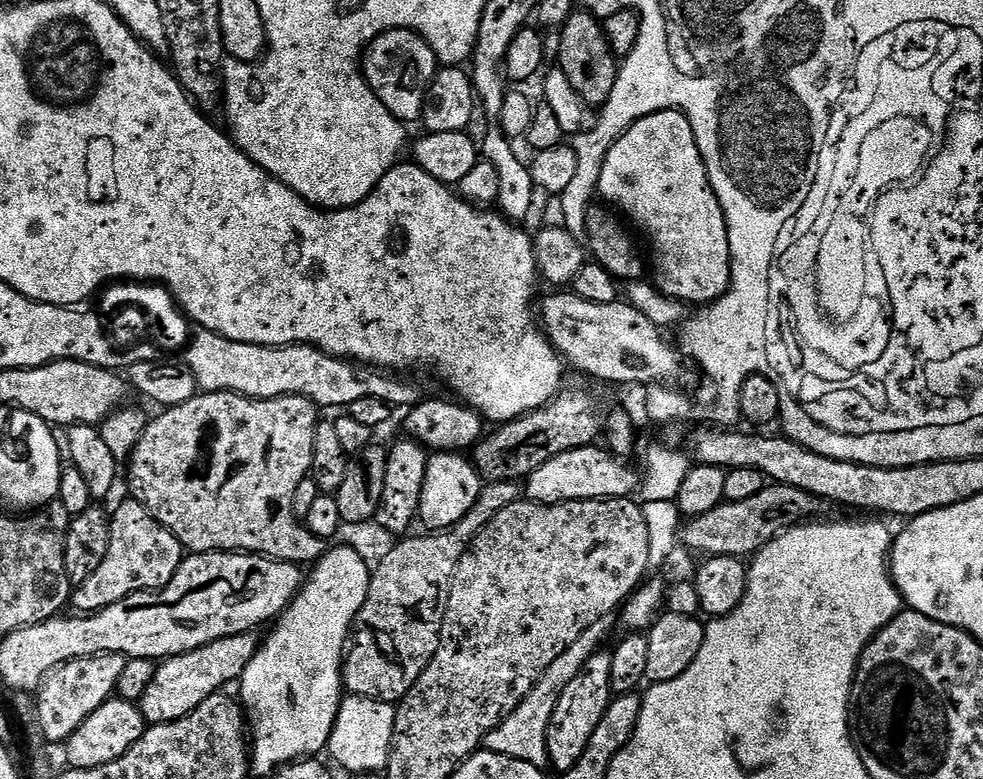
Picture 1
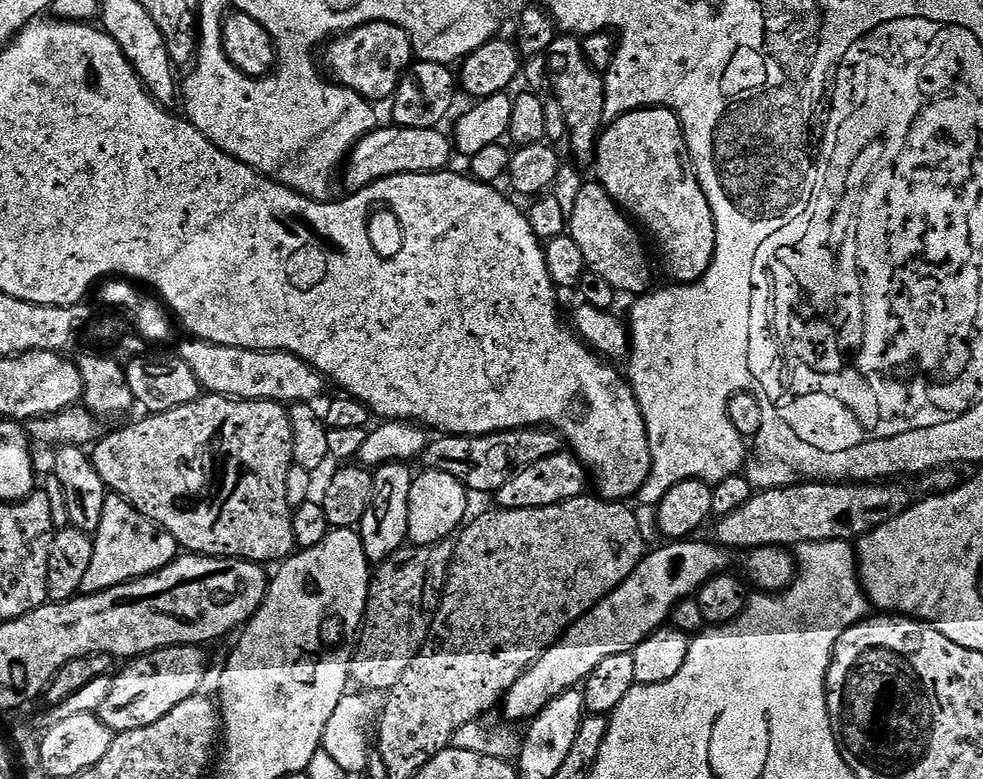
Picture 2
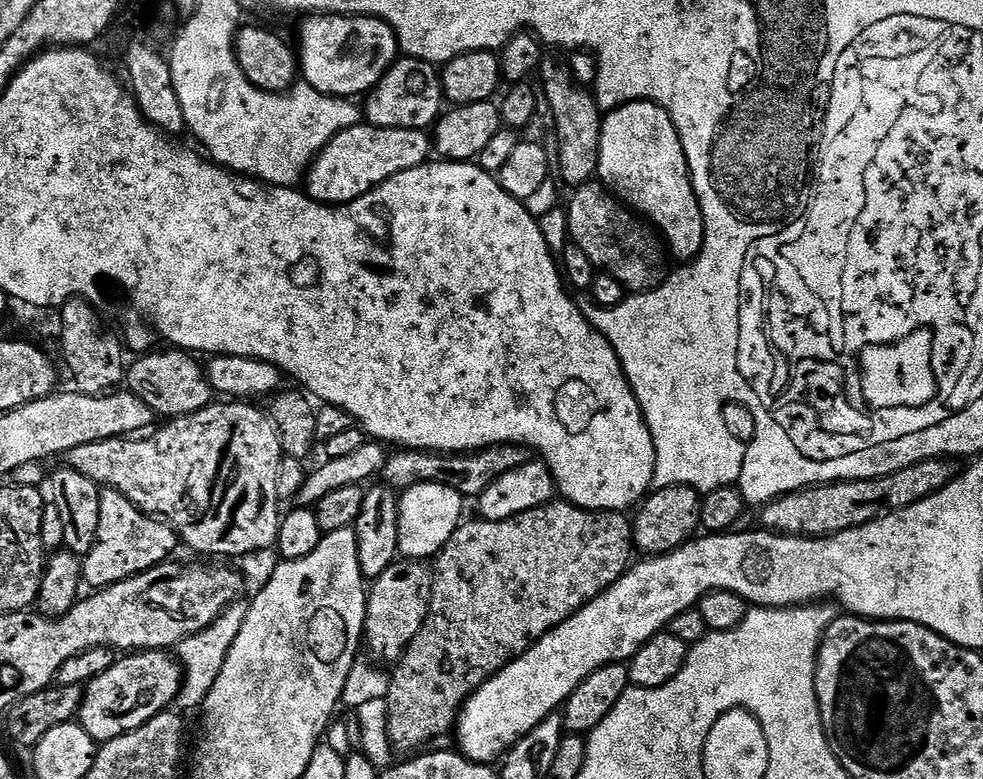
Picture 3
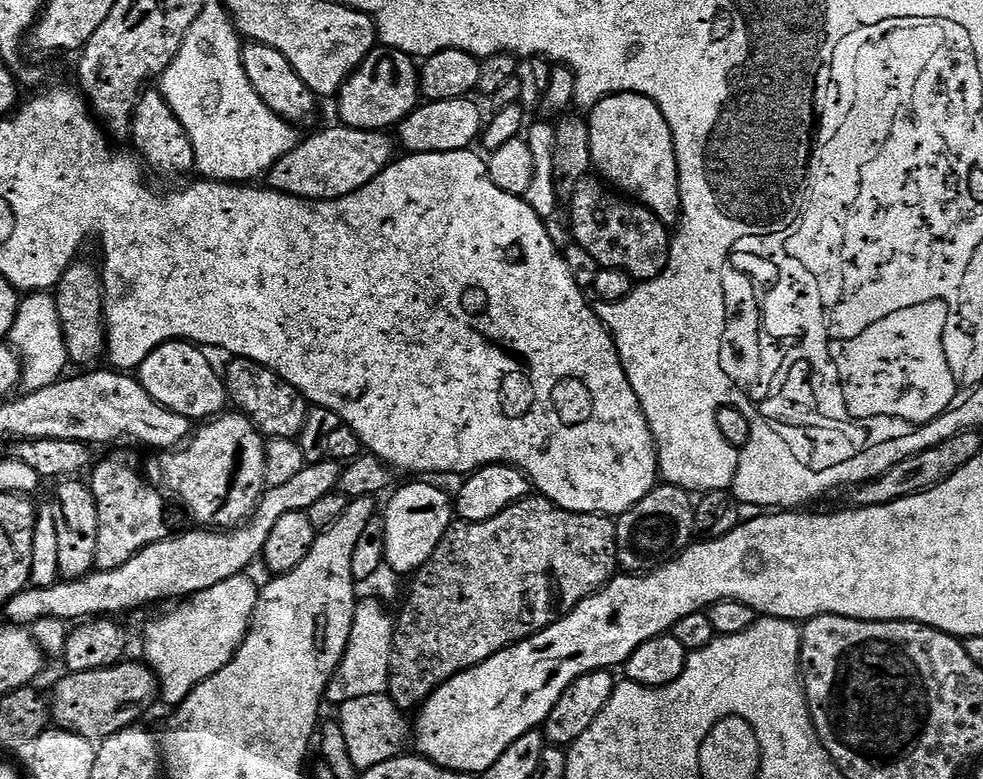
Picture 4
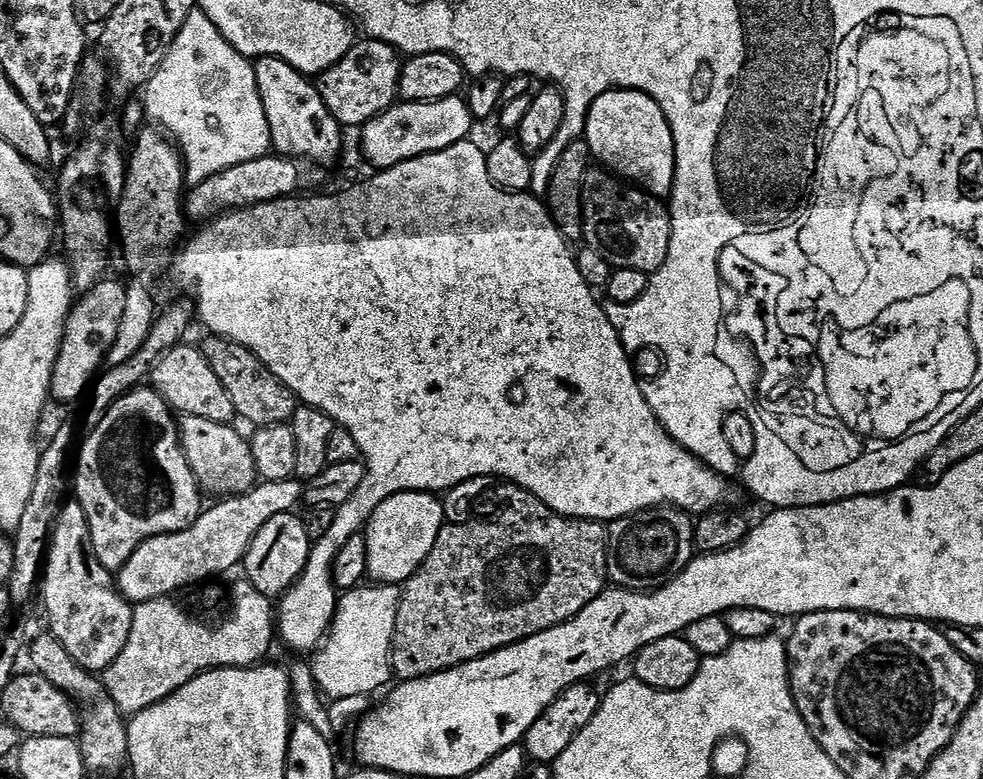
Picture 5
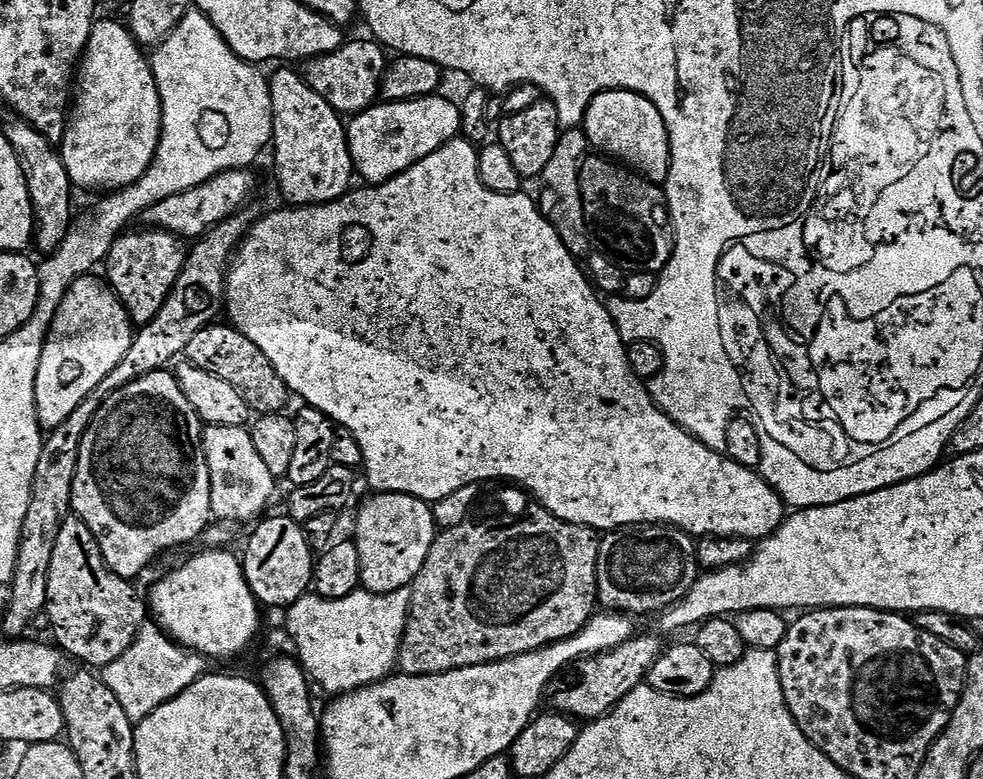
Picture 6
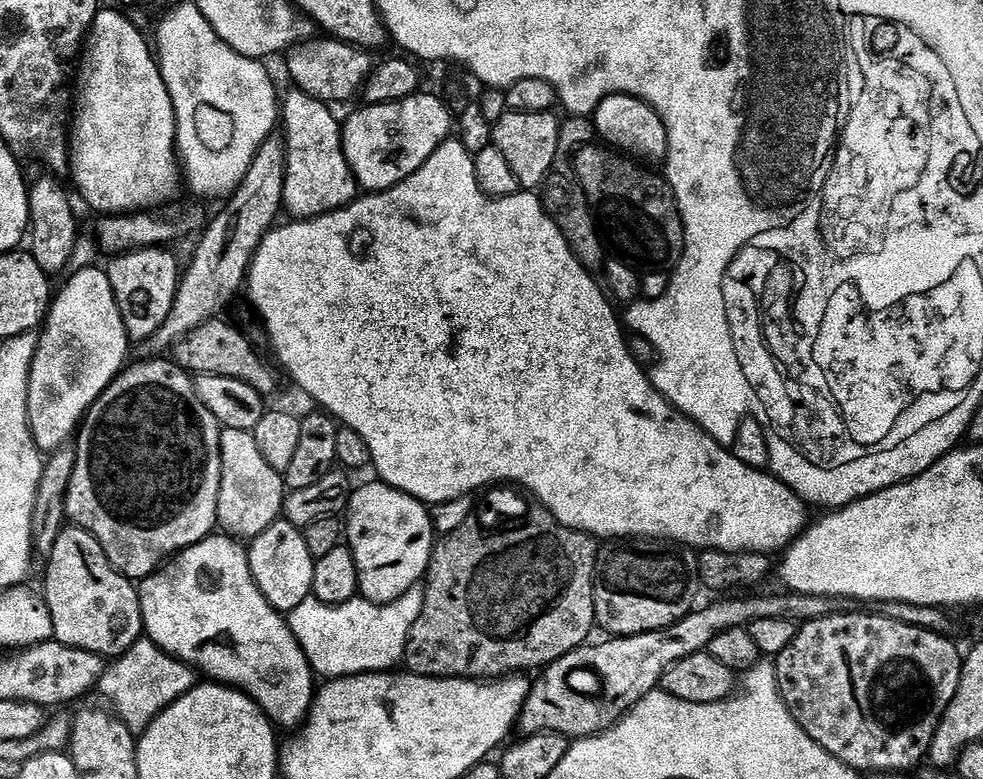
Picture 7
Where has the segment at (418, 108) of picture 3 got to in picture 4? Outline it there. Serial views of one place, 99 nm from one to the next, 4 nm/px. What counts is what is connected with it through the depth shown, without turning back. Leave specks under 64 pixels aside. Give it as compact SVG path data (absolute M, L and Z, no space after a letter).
M377 47L342 85L339 100L341 125L367 132L395 129L422 100L417 61L395 47Z

